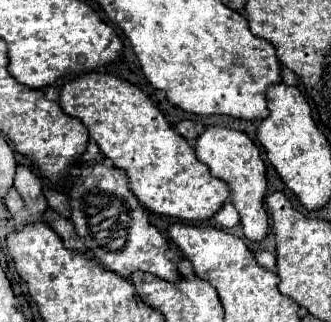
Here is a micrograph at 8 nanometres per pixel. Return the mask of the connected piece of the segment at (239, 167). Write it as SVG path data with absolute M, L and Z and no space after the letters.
M207 126L197 142L195 142L197 158L209 166L211 174L231 188L231 204L237 208L243 224L243 232L249 240L261 242L267 236L269 230L269 220L267 212L263 208L263 196L267 190L267 180L265 180L265 164L261 160L259 148L253 144L253 140L239 130L223 128L223 126Z

